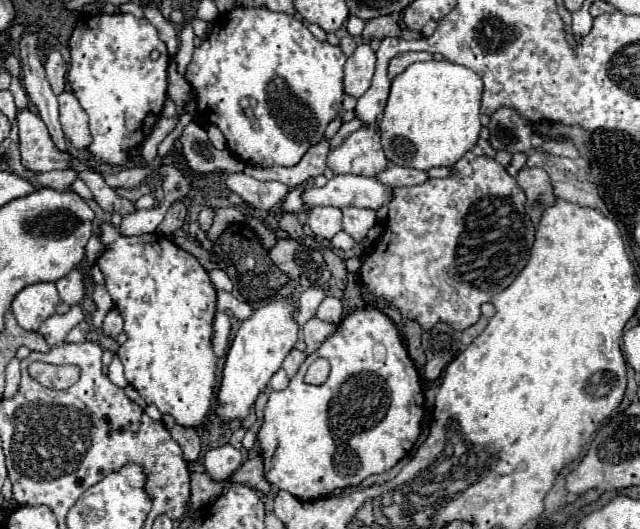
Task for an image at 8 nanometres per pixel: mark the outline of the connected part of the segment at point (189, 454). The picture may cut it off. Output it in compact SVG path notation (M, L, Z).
M163 414L163 422L167 424L167 428L171 428L171 434L175 436L175 440L179 440L179 444L181 444L181 448L183 448L185 460L199 460L201 440L199 440L197 430L177 424L171 414Z

